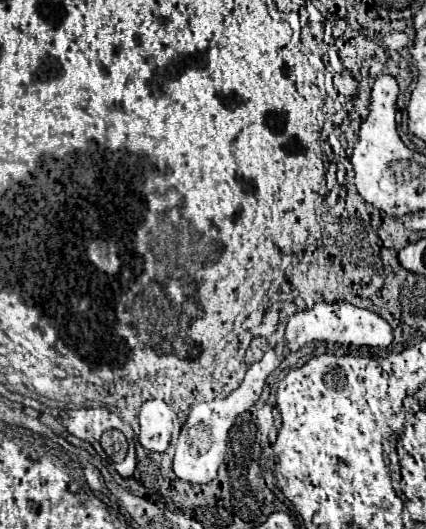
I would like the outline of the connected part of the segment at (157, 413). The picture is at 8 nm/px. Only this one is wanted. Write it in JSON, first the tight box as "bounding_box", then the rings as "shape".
{"bounding_box":[138,399,174,451],"shape":[[[150,399],[142,405],[138,419],[140,419],[140,443],[148,451],[166,451],[170,445],[170,439],[164,439],[164,435],[172,435],[172,417],[174,411],[162,401],[162,399]]]}

